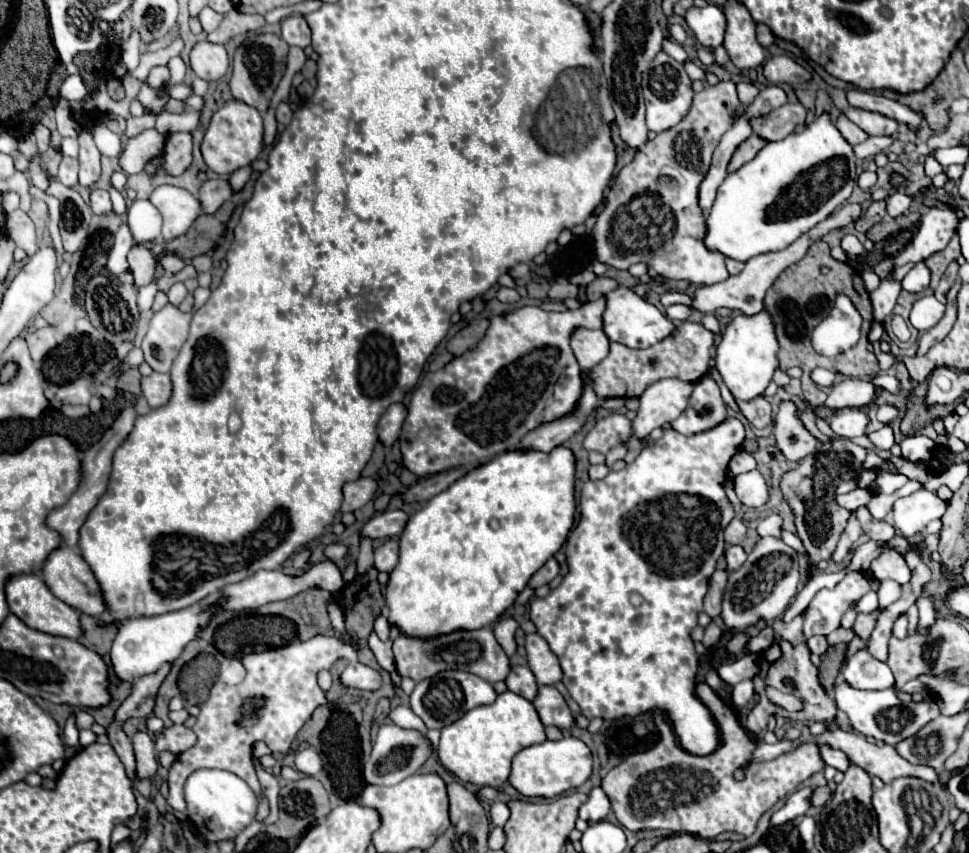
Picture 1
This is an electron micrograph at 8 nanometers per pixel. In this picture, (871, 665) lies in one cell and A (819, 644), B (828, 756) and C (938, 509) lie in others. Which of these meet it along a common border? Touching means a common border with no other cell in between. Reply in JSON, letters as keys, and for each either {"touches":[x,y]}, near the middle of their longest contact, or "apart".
{"A":"apart","B":"apart","C":"apart"}

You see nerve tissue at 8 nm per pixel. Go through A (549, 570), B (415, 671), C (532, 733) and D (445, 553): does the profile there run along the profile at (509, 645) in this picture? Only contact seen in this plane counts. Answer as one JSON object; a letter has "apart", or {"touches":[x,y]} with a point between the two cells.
{"A":"apart","B":{"touches":[499,642]},"C":"apart","D":{"touches":[498,619]}}

